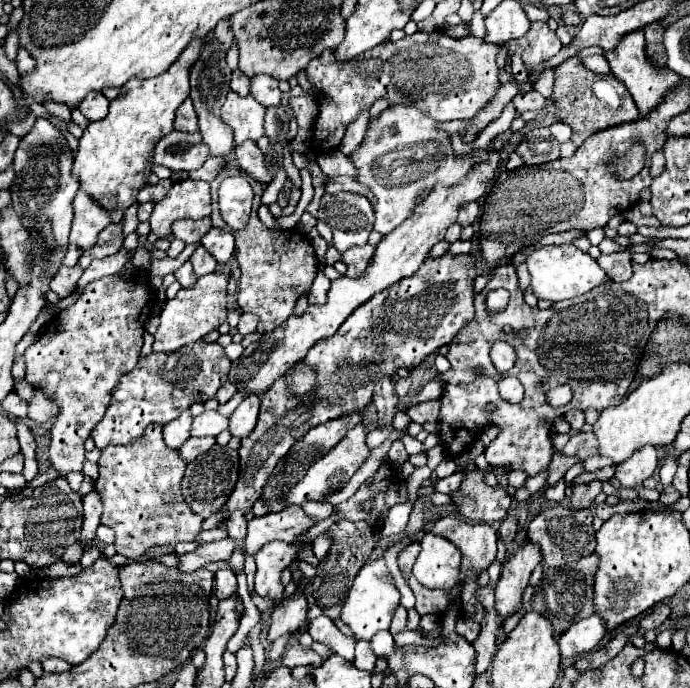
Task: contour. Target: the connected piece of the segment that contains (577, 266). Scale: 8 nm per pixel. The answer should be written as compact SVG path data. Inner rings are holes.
M573 244L545 246L541 250L531 250L531 254L527 256L527 268L531 272L531 288L535 290L535 296L551 302L581 296L591 288L609 282L607 272L589 254L581 252Z

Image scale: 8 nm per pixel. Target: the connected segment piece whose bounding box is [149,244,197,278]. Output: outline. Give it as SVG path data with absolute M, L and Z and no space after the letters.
M193 244L185 246L185 250L177 258L169 258L169 256L165 256L165 258L153 258L151 266L149 266L149 272L153 276L161 276L161 278L167 276L167 274L173 274L175 270L179 270L189 260L189 252L193 252L195 248L197 246L193 246Z

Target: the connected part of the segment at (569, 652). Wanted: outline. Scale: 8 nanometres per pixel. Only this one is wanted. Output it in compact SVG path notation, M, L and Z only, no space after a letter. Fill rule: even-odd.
M589 616L577 624L573 624L569 630L565 630L559 636L559 650L561 658L575 658L579 654L595 650L595 646L603 640L605 636L605 624L601 622L599 616Z

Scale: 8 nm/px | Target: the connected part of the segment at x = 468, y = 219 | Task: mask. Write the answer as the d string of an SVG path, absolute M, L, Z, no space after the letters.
M465 204L465 206L461 206L461 210L459 210L457 222L459 222L461 226L469 226L469 224L475 222L477 214L479 214L479 204Z

